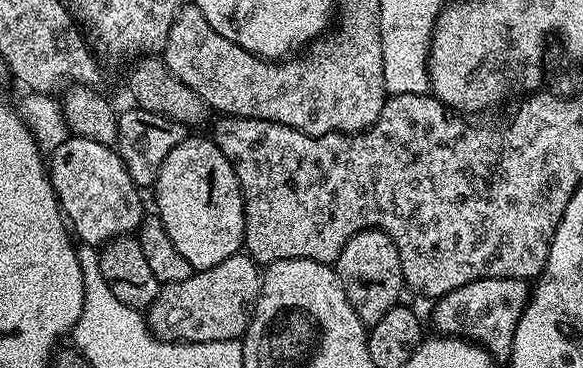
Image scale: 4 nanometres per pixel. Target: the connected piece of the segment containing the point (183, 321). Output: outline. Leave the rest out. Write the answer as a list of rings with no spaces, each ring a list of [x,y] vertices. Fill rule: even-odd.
[[[245,252],[234,253],[224,263],[216,263],[211,269],[200,269],[188,279],[171,285],[163,284],[158,298],[148,310],[148,324],[155,337],[162,341],[187,341],[188,343],[212,343],[213,341],[237,341],[245,334],[250,323],[254,302],[258,299],[260,284],[259,266]]]

